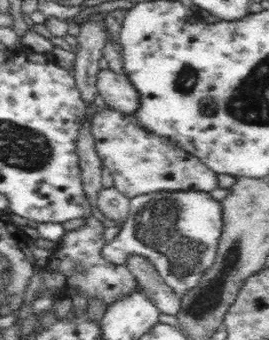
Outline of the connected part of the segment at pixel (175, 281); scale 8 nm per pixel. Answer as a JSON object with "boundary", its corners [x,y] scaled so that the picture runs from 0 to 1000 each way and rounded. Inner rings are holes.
{"boundary":[[[658,562],[654,568],[550,571],[480,588],[476,638],[446,662],[446,682],[387,724],[383,750],[439,782],[468,782],[487,756],[520,756],[517,768],[550,771],[610,824],[617,841],[662,876],[699,856],[729,850],[762,803],[796,779],[807,726],[825,679],[825,606],[773,565]]]}

